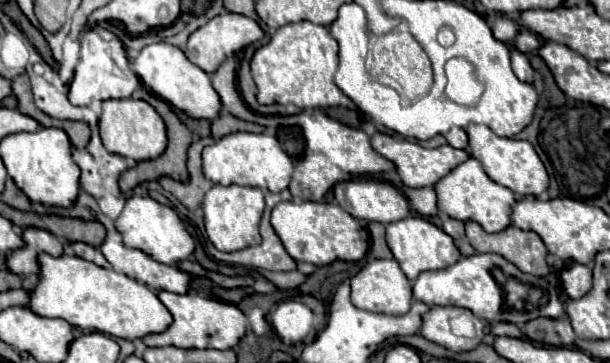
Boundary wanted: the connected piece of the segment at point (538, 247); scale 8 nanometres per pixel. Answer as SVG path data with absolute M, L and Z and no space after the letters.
M467 221L465 233L477 253L497 253L529 275L547 277L551 273L547 263L549 253L541 237L533 231L523 231L511 225L501 233L485 233L479 223Z

